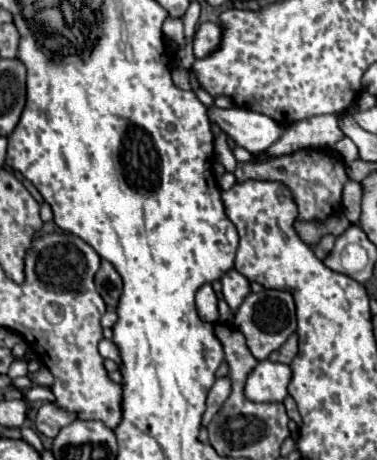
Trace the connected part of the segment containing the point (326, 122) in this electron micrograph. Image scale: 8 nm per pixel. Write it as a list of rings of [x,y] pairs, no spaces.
[[[315,116],[309,120],[301,120],[293,126],[289,126],[283,136],[265,152],[251,154],[245,148],[235,148],[233,154],[239,162],[247,160],[267,160],[275,156],[287,156],[291,152],[303,150],[303,148],[331,148],[339,140],[343,140],[345,134],[337,124],[335,116]]]

